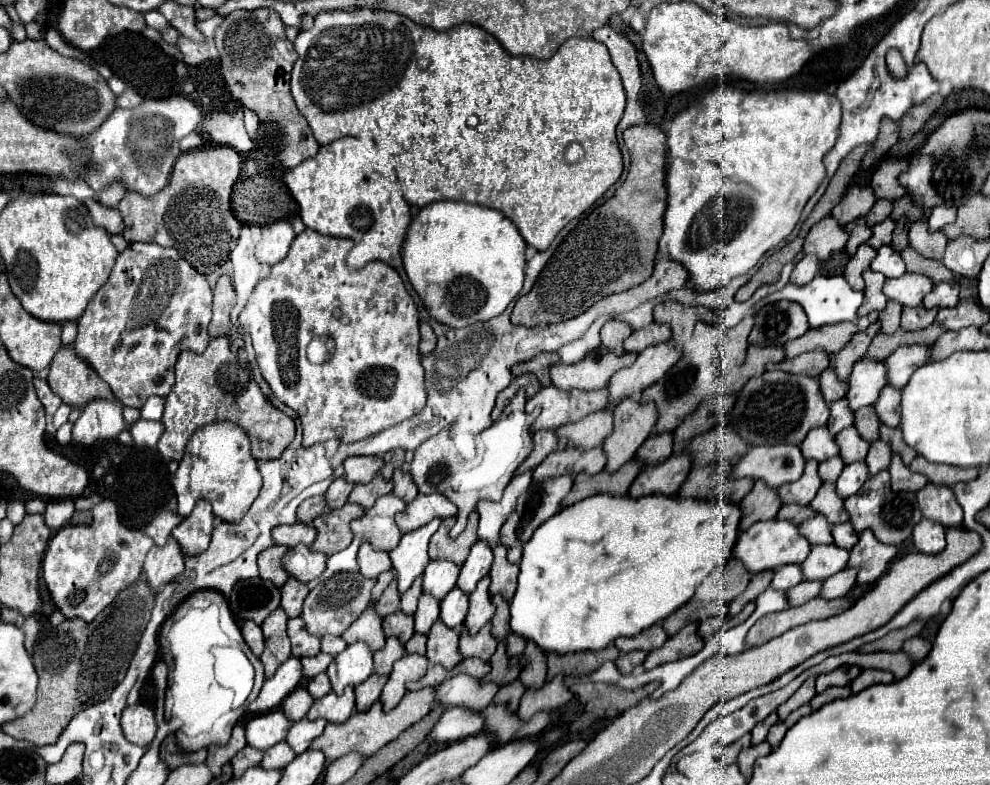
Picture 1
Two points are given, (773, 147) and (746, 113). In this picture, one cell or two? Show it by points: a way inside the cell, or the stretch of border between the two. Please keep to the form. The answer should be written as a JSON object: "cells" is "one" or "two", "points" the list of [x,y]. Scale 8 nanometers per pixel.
{"cells":"one","points":[[754,130]]}

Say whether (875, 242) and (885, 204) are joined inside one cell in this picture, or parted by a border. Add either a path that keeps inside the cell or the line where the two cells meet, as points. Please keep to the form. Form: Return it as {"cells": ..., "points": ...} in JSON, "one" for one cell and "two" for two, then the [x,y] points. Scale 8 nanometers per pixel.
{"cells":"two","points":[[872,228],[875,225],[881,223],[882,220],[885,220],[887,219],[887,217],[890,217]]}

